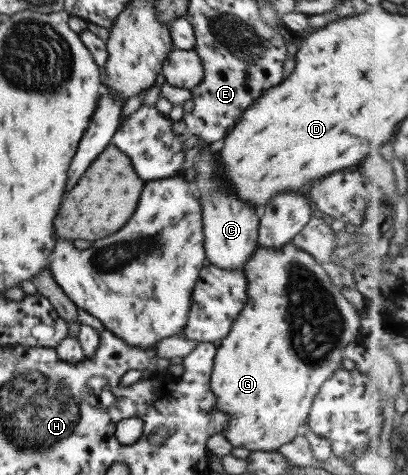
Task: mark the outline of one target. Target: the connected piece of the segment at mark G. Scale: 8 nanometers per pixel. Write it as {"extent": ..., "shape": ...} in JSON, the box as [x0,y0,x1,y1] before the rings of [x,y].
{"extent":[209,242,359,452],"shape":[[[291,242],[281,245],[279,248],[265,248],[256,246],[251,251],[250,257],[243,265],[243,274],[246,280],[246,301],[238,315],[234,318],[228,333],[220,340],[220,345],[215,349],[213,364],[209,380],[210,391],[214,395],[214,408],[228,415],[228,424],[221,433],[226,441],[234,448],[244,448],[250,452],[276,452],[281,445],[284,445],[301,433],[306,423],[310,405],[324,381],[328,381],[330,374],[341,367],[341,359],[344,357],[352,343],[356,342],[359,335],[359,311],[356,302],[347,301],[338,287],[334,286],[324,270],[309,253],[298,249]]]}

